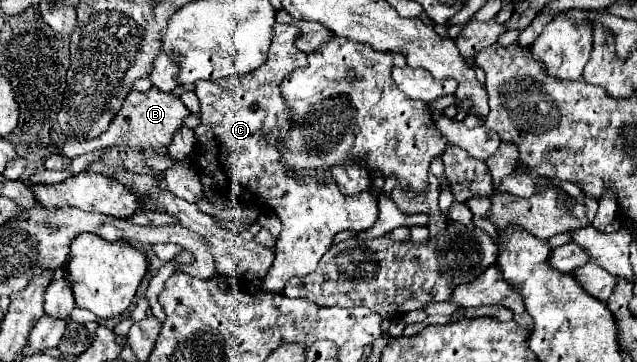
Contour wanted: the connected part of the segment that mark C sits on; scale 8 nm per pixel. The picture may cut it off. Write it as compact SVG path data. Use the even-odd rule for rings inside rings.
M278 24L278 26L274 26L274 36L272 36L268 60L258 70L252 70L250 74L242 74L242 76L230 76L230 78L220 80L220 82L196 82L194 84L196 86L194 92L200 100L202 124L194 130L196 138L198 138L198 150L194 152L192 160L198 164L200 172L214 176L215 184L220 187L218 191L222 197L234 202L240 199L247 206L257 209L266 206L266 208L274 210L274 214L282 220L284 228L276 240L276 260L270 268L270 274L266 274L266 278L262 278L258 284L262 290L270 290L270 292L282 292L284 284L290 278L306 276L306 274L314 272L320 258L324 256L324 252L332 246L332 236L336 232L352 230L352 228L364 230L366 226L374 226L374 222L378 218L378 200L368 190L346 198L340 194L340 190L332 178L326 182L318 182L316 178L306 178L302 182L294 180L290 170L280 164L282 150L276 150L272 140L268 136L264 136L264 134L276 134L280 138L288 130L288 110L286 110L286 104L280 96L278 84L290 72L306 66L306 62L308 62L306 60L308 54L296 48L298 36L300 36L300 30L296 26Z

